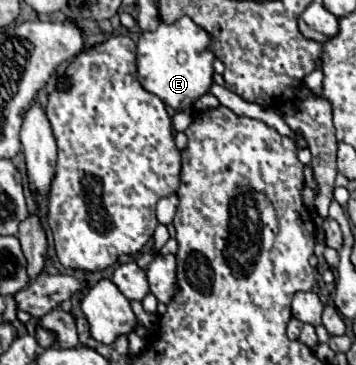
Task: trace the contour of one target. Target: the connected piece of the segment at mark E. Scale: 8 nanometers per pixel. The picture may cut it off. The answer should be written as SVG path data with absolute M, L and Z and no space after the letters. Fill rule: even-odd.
M180 18L174 24L160 24L154 32L142 32L138 40L138 80L142 88L156 94L174 110L190 108L212 84L214 54L208 42L208 34L190 18ZM180 52L186 52L186 64L178 62Z

